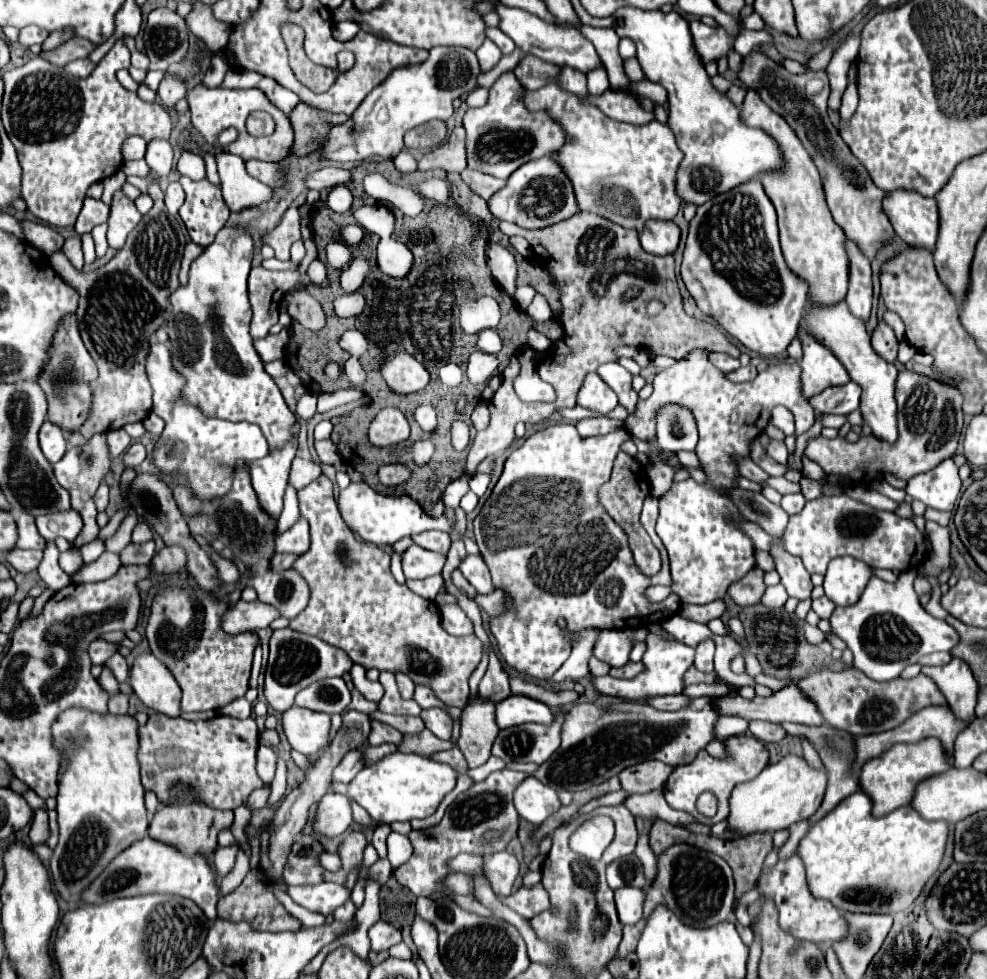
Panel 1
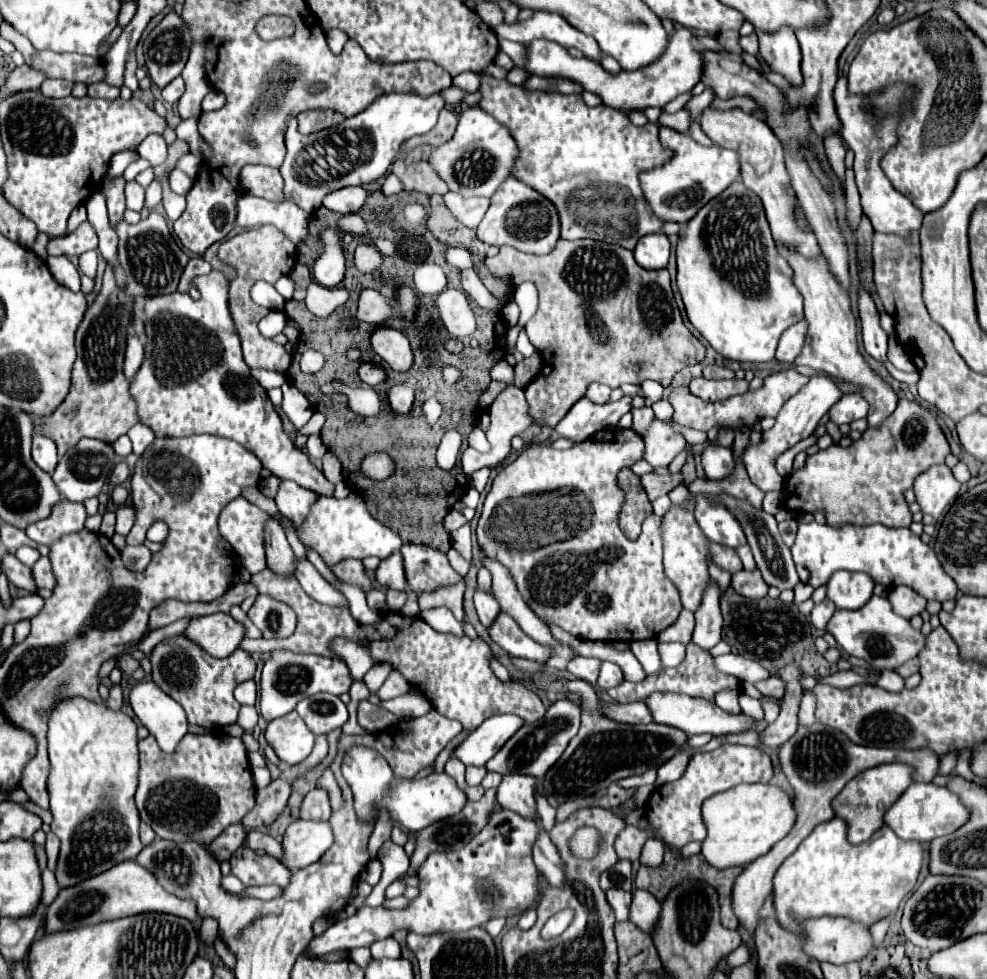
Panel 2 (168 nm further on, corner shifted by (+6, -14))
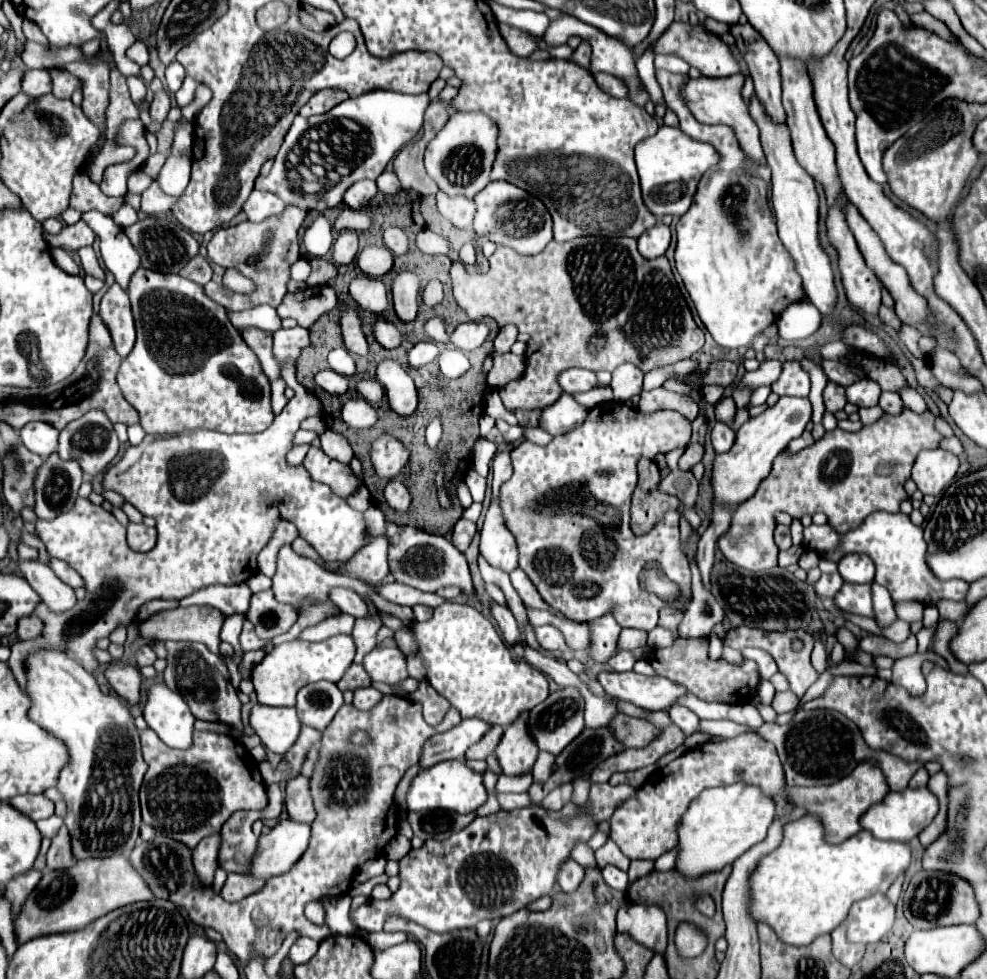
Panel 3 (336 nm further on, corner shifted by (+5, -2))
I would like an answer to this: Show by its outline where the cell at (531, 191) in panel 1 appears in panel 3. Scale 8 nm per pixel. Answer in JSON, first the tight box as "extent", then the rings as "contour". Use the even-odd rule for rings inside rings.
{"extent":[473,181,553,255],"contour":[[[503,181],[489,183],[483,191],[475,195],[473,201],[477,207],[473,229],[477,235],[487,237],[495,245],[511,247],[519,255],[537,255],[553,239],[551,215],[545,209],[545,205],[537,197],[529,195],[527,191],[511,183],[503,183]]]}

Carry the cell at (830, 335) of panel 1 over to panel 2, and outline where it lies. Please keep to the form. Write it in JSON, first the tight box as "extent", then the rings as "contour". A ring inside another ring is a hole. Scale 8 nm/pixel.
{"extent":[786,255,898,427],"contour":[[[790,255],[790,259],[786,261],[794,269],[794,285],[804,297],[804,321],[808,323],[804,347],[796,357],[794,365],[808,365],[816,371],[828,373],[832,379],[856,385],[858,387],[856,393],[862,395],[870,405],[866,417],[868,425],[878,427],[896,409],[898,395],[862,357],[856,339],[856,317],[852,313],[848,295],[842,291],[842,287],[838,287],[836,279],[828,273],[826,261],[822,261],[822,267],[818,267],[818,263],[806,263],[806,259],[798,259],[798,255]]]}

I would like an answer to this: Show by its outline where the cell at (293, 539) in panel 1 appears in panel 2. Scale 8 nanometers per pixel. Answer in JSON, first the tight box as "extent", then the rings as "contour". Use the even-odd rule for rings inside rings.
{"extent":[294,557,346,605],"contour":[[[294,557],[294,575],[300,581],[302,589],[316,601],[326,605],[346,605],[346,599],[342,593],[338,593],[316,569],[310,561],[304,557]]]}

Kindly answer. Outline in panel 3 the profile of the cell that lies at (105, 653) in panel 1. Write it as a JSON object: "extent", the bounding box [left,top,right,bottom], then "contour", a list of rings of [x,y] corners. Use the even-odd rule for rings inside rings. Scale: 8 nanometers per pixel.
{"extent":[137,645,157,667],"contour":[[[145,645],[145,647],[141,647],[141,649],[137,651],[137,663],[139,663],[139,667],[153,665],[155,659],[157,659],[157,655],[153,653],[153,649],[151,649],[149,645]]]}

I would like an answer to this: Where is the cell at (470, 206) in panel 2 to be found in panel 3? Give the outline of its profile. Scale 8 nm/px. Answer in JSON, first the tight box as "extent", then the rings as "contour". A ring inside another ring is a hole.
{"extent":[437,191,475,229],"contour":[[[441,191],[437,193],[437,209],[439,209],[439,213],[445,219],[449,219],[459,229],[471,227],[473,217],[475,217],[473,199],[467,199],[467,197],[447,197]]]}

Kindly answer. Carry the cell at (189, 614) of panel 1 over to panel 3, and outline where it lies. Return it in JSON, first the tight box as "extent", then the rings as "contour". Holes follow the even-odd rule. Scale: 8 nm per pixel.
{"extent":[163,641,243,731],"contour":[[[167,641],[167,669],[163,673],[165,685],[181,695],[189,705],[195,719],[203,721],[223,721],[239,731],[243,731],[241,723],[241,701],[235,693],[235,687],[229,683],[229,671],[223,661],[211,653],[203,643],[183,643],[183,641]]]}

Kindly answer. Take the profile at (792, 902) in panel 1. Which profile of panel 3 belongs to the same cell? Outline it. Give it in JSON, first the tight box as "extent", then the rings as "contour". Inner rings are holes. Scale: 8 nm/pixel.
{"extent":[847,893,895,943],"contour":[[[875,893],[851,907],[847,915],[847,939],[853,943],[875,943],[895,923],[895,905],[885,893]]]}

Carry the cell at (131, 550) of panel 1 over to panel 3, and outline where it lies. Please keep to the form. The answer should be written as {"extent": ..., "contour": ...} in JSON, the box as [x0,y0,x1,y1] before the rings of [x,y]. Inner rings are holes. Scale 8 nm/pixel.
{"extent":[127,523,157,551],"contour":[[[143,523],[127,525],[127,543],[133,551],[149,551],[157,541],[155,527],[147,527]]]}

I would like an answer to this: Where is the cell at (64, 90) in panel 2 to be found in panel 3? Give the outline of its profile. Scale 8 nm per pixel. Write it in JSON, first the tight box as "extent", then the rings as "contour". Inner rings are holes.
{"extent":[21,69,51,99],"contour":[[[29,69],[23,73],[23,79],[21,79],[21,91],[31,97],[31,99],[37,99],[41,95],[47,95],[51,93],[51,77],[45,69]]]}

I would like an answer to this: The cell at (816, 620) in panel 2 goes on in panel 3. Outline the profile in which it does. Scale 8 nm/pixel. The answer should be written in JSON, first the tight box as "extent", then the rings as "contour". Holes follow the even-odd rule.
{"extent":[815,573,845,597],"contour":[[[831,573],[831,575],[821,575],[821,579],[815,583],[815,591],[819,593],[819,595],[827,595],[827,597],[833,597],[839,589],[841,589],[841,585],[843,585],[845,581],[841,579],[841,575],[839,573]]]}

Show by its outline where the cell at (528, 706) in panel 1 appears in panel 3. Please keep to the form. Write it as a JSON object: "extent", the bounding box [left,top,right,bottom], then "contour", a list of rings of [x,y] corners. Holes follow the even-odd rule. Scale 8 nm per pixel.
{"extent":[419,719,489,771],"contour":[[[465,719],[457,727],[433,735],[421,749],[419,769],[423,771],[447,759],[465,759],[467,747],[477,743],[489,727],[489,723],[483,723],[479,719]]]}

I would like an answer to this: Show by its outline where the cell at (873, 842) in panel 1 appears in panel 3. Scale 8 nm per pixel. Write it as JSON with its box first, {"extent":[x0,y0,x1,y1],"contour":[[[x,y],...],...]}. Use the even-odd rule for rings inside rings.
{"extent":[749,815,911,947],"contour":[[[805,815],[801,819],[795,819],[795,823],[787,823],[783,827],[781,845],[775,851],[763,855],[759,859],[759,865],[751,873],[749,915],[753,917],[755,923],[769,925],[783,943],[795,947],[809,945],[817,935],[827,935],[837,925],[841,925],[853,903],[871,897],[875,893],[885,893],[891,887],[891,883],[897,879],[897,875],[909,867],[909,861],[911,861],[911,851],[907,845],[873,839],[871,833],[867,831],[859,831],[847,841],[831,845],[821,835],[819,819],[813,815]]]}

